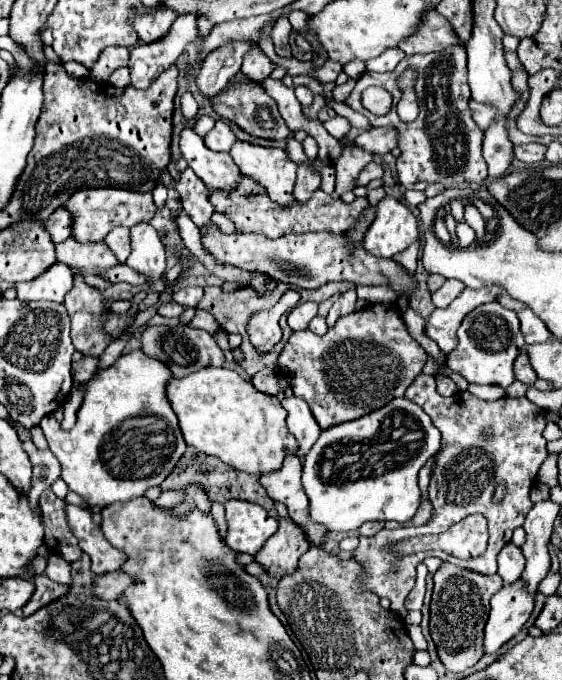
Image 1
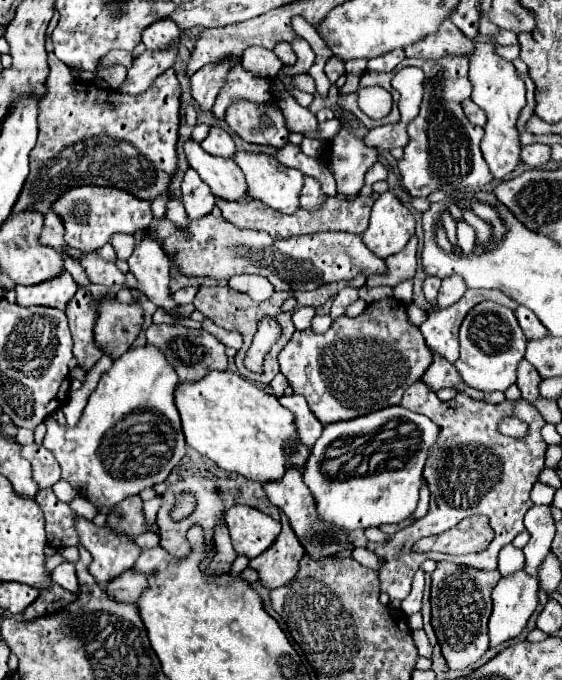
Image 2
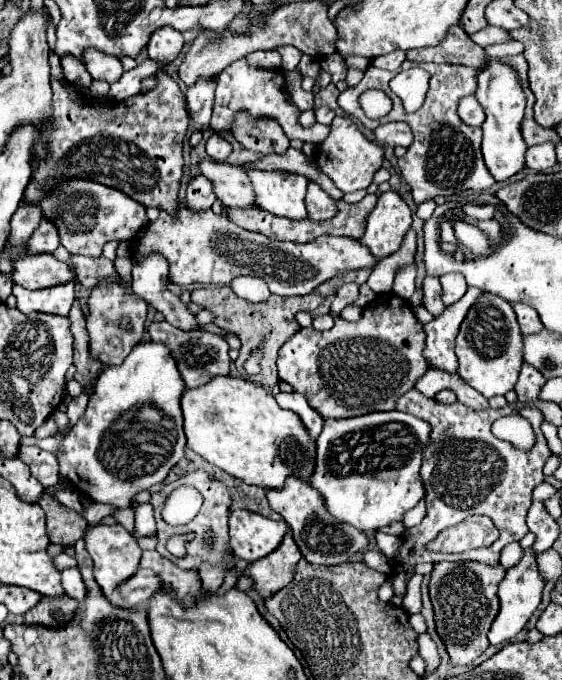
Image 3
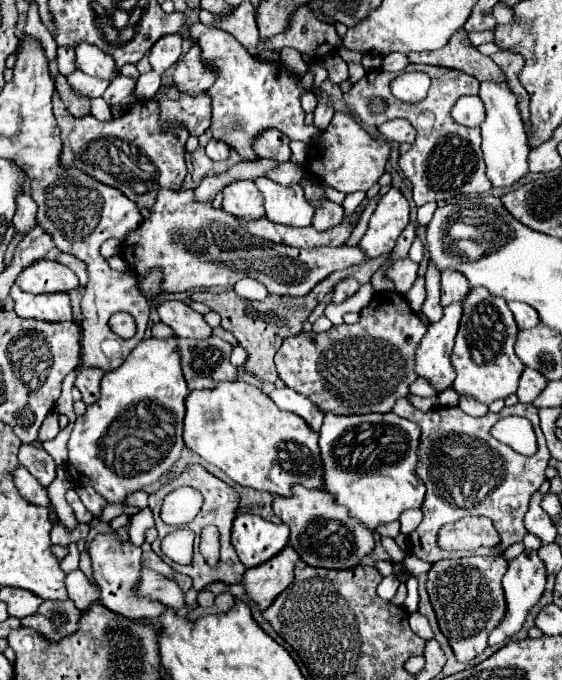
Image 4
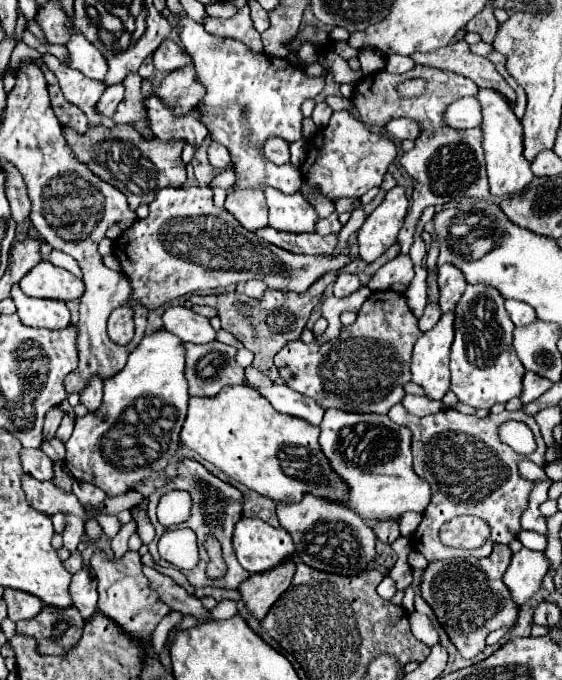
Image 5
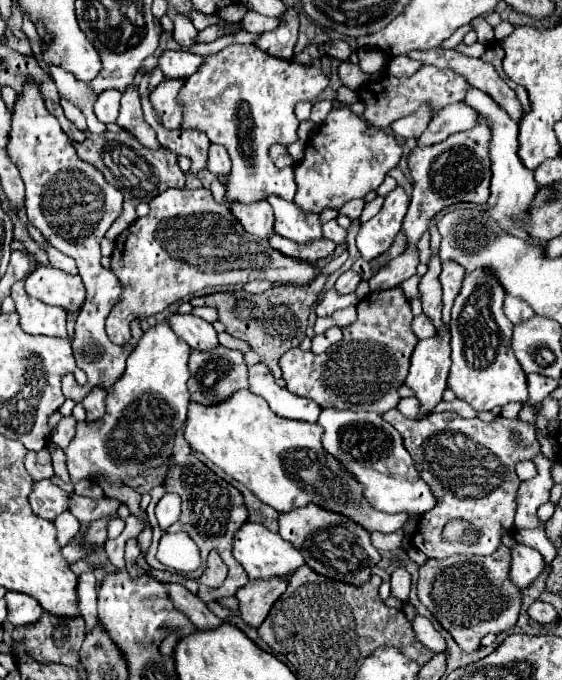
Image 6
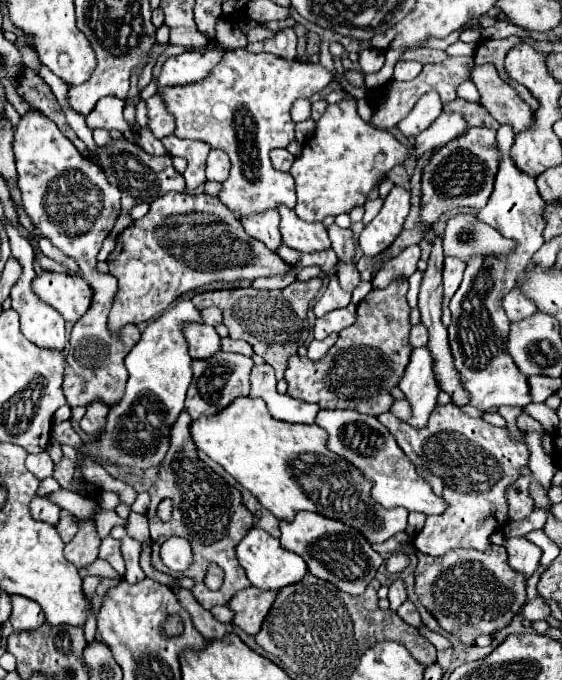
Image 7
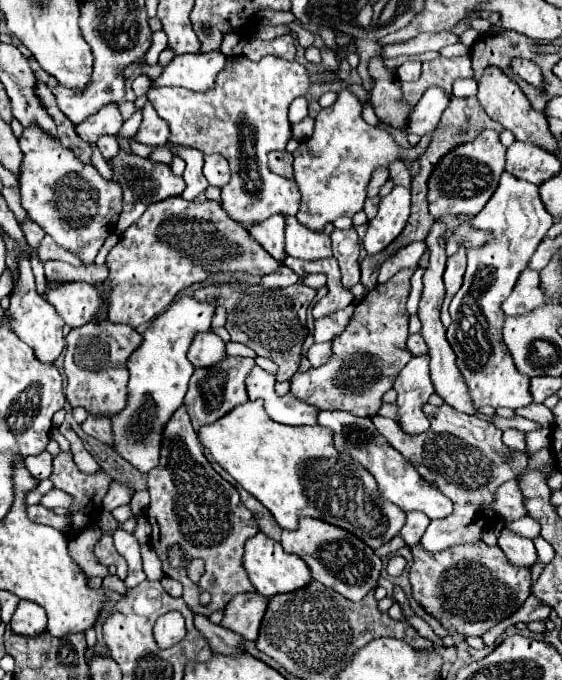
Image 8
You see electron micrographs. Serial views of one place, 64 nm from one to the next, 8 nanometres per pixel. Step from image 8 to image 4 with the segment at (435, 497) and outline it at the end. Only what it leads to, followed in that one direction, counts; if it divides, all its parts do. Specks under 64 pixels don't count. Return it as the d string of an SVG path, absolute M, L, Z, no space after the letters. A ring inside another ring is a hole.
M328 412L320 428L320 452L328 492L370 530L398 520L408 508L422 508L426 486L414 472L418 440L420 428L392 412L366 416L336 416Z

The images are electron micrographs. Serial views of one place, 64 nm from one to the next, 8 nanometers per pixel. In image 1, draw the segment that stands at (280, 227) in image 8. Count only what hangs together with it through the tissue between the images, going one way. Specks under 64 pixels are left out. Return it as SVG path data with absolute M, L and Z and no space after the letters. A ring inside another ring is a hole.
M184 128L180 136L180 150L188 166L210 190L236 190L240 184L240 168L226 152L210 152L204 140L192 130Z

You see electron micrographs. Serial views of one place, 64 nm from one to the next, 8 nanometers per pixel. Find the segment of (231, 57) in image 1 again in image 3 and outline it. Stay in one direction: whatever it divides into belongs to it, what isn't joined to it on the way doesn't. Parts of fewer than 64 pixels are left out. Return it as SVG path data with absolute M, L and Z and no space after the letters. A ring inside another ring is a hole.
M198 80L186 92L186 110L192 118L192 128L202 130L210 124L212 104L214 104L216 80Z

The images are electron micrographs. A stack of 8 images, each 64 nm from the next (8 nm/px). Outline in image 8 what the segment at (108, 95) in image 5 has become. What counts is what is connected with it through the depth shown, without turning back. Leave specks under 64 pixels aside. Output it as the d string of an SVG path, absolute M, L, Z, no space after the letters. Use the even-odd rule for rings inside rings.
M108 104L100 112L90 116L82 124L78 124L76 132L80 134L80 138L86 144L96 146L100 136L104 136L104 134L114 136L120 130L120 126L122 126L122 116L120 116L120 110L118 110L118 104Z

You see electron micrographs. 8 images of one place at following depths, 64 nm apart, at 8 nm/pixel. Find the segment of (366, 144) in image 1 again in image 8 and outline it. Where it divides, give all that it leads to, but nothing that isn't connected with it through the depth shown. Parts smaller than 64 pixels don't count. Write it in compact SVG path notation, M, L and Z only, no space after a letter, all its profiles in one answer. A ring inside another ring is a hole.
M430 86L424 92L422 100L414 106L406 132L418 134L418 136L426 136L428 132L434 132L434 128L438 126L440 116L446 110L450 98L452 96L448 92L444 92L440 86Z

